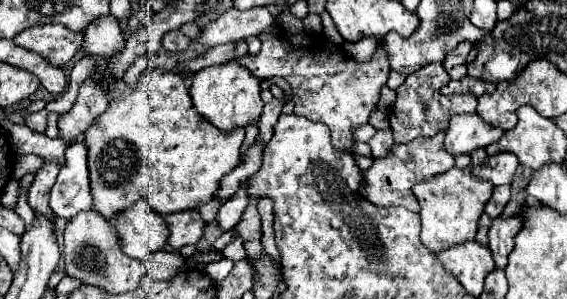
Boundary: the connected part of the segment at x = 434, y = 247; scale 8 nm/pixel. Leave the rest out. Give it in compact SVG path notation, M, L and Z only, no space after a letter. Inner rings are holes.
M452 168L444 174L432 176L412 186L412 192L420 204L420 216L422 216L420 240L424 242L424 246L430 252L440 252L458 242L472 240L476 236L478 218L482 216L486 202L492 198L492 190L494 184L474 178L470 168Z

